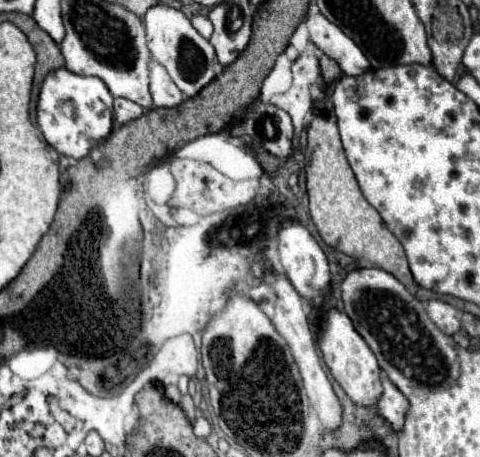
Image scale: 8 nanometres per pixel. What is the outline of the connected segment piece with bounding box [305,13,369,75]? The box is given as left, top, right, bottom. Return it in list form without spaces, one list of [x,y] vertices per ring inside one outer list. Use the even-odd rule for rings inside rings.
[[[321,13],[307,15],[305,23],[311,33],[311,41],[327,57],[335,59],[345,75],[361,75],[369,69],[369,61],[363,51],[335,23],[325,19]]]

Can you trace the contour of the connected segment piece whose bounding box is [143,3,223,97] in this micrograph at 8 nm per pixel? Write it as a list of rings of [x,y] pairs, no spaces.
[[[157,3],[151,7],[145,15],[145,27],[147,27],[147,47],[151,55],[167,69],[173,83],[187,95],[195,97],[203,87],[207,87],[217,75],[223,73],[223,67],[217,63],[215,51],[207,39],[203,39],[191,21],[177,9]]]

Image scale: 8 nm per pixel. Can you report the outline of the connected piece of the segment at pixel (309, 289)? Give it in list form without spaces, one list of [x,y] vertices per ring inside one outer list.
[[[283,219],[283,223],[279,225],[279,257],[285,269],[285,275],[289,277],[297,293],[305,297],[311,305],[321,305],[323,295],[331,287],[331,271],[329,271],[329,263],[323,249],[307,231],[305,225],[301,225],[295,219]]]

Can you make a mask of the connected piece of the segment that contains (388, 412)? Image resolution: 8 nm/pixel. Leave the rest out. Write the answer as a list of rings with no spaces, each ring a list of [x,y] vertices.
[[[387,375],[381,377],[383,383],[383,393],[377,399],[377,413],[391,425],[395,433],[403,431],[405,425],[405,415],[409,411],[409,401],[407,397],[389,381]]]

